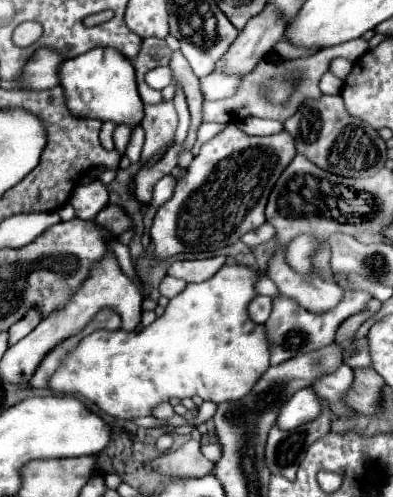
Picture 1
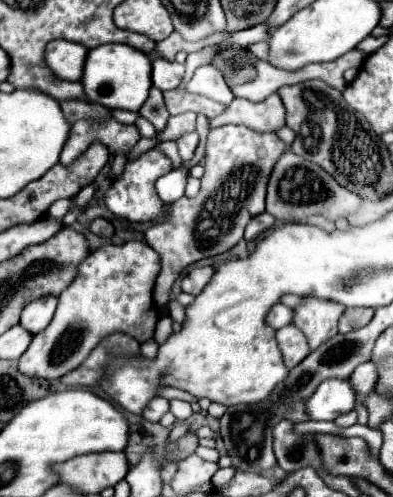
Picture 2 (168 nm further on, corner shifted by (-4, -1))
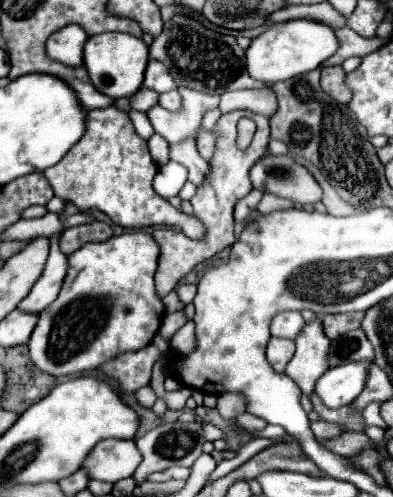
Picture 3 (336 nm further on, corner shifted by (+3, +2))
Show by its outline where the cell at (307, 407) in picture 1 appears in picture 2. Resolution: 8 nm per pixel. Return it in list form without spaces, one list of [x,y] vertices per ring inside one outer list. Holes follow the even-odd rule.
[[[325,380],[305,402],[309,420],[335,420],[339,414],[351,412],[353,406],[355,392],[349,380]]]

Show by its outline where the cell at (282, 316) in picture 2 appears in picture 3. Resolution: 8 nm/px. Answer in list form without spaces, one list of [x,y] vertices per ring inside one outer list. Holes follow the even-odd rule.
[[[284,311],[284,313],[278,313],[274,319],[272,319],[272,335],[274,337],[282,337],[282,339],[296,339],[298,333],[302,331],[304,327],[304,319],[300,313],[296,311]]]

